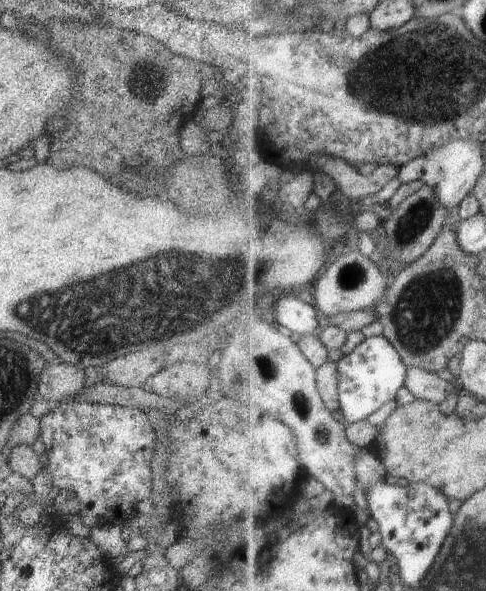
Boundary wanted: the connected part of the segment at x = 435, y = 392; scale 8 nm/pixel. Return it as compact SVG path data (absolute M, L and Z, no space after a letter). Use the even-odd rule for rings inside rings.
M419 366L407 368L407 388L418 399L443 404L450 394L458 392L460 384L447 374L439 374L427 371Z

